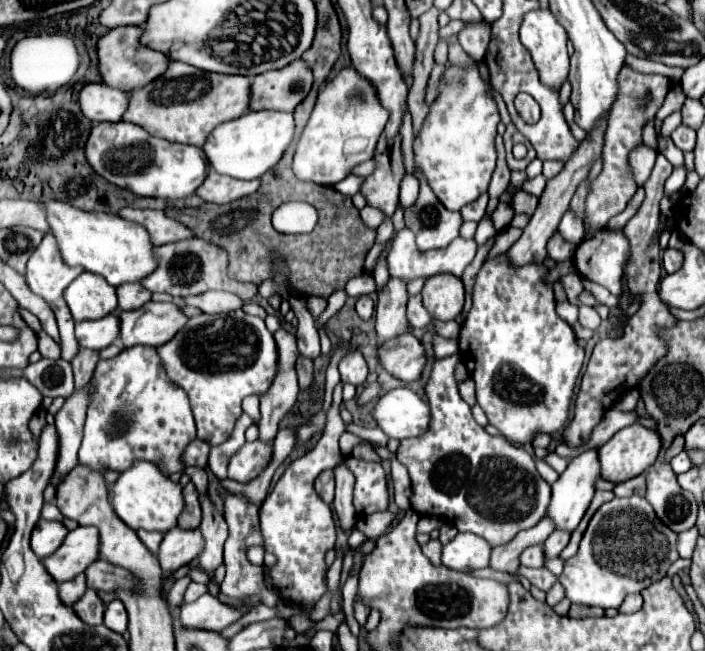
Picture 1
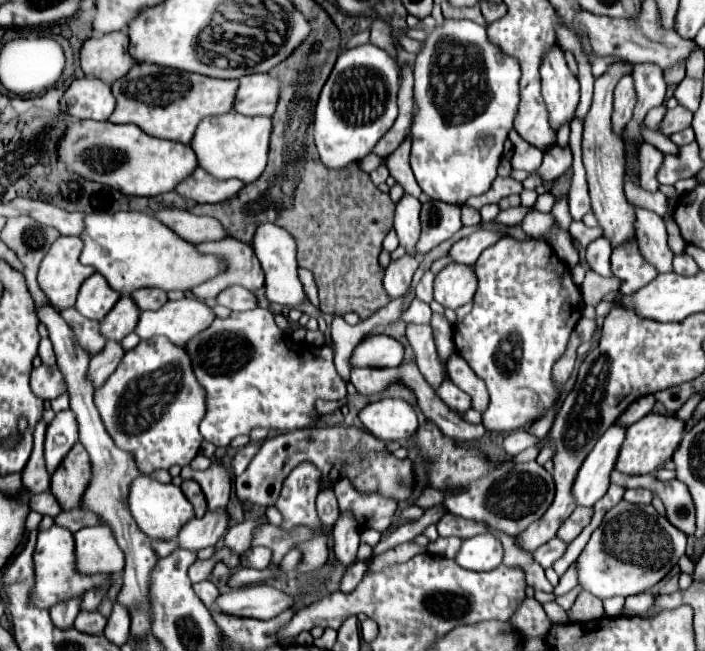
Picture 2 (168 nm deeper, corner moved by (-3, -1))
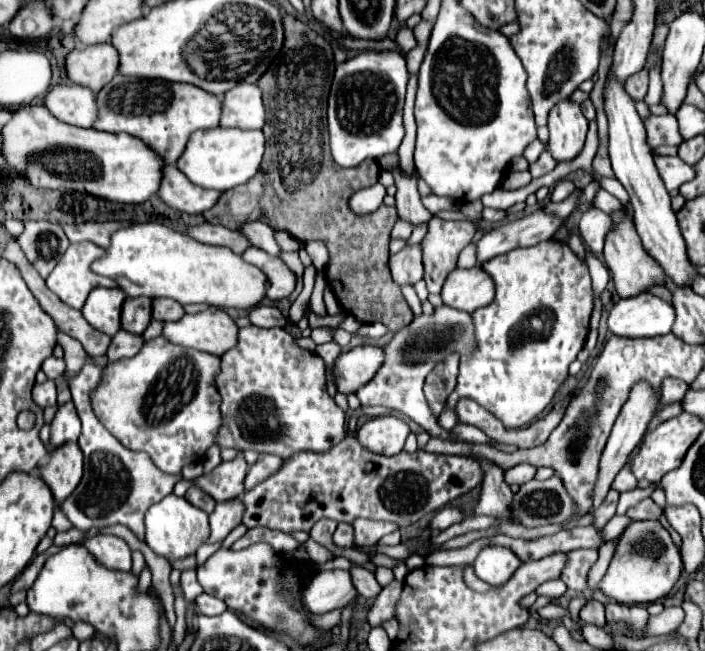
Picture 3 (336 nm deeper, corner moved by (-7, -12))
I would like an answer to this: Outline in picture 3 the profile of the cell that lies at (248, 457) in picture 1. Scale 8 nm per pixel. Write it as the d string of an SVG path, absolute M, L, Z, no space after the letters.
M349 432L339 444L331 446L327 452L295 452L293 456L283 460L277 472L259 482L255 488L243 492L241 502L245 506L245 512L241 522L247 528L267 526L281 532L293 532L293 530L309 532L311 526L321 518L333 518L337 522L371 518L371 520L397 522L399 526L409 526L419 522L423 516L433 514L453 498L467 494L481 482L481 478L483 472L479 472L479 464L475 464L473 458L433 454L433 452L417 452L417 454L399 452L395 456L379 456L363 448L357 436Z

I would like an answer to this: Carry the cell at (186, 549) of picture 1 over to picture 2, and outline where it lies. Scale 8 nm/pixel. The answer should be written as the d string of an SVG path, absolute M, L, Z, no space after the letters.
M219 509L219 513L207 511L203 517L193 517L189 523L183 525L177 541L179 547L199 551L203 547L215 545L221 535L225 535L229 527L229 515L227 509Z

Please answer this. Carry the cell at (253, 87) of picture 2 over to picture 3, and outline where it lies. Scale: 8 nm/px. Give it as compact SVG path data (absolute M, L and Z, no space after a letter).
M237 84L223 96L223 120L221 126L231 128L263 128L265 106L261 98L261 88L255 84Z

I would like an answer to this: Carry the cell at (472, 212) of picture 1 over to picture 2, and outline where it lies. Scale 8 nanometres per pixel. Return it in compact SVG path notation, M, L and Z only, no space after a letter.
M497 177L497 179L493 181L493 185L489 187L487 193L477 195L477 197L471 197L471 199L467 201L467 205L475 207L475 209L481 209L481 207L487 205L487 203L499 203L503 197L509 197L509 195L521 193L521 191L523 191L523 185L521 185L519 181L515 181L515 179L511 179L511 177Z

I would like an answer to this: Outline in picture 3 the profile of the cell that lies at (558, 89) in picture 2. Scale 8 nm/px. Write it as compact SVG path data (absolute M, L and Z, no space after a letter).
M571 98L559 100L549 112L549 152L561 160L571 160L583 148L587 134L587 118L581 112L581 104Z

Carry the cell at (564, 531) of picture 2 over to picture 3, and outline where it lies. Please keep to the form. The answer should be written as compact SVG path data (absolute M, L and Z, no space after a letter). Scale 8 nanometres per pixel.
M611 490L611 492L607 494L607 500L605 500L599 508L593 508L593 510L591 510L591 516L593 516L591 526L593 526L593 528L597 528L597 530L603 528L603 526L615 516L617 498L619 498L619 492L617 492L617 490Z

